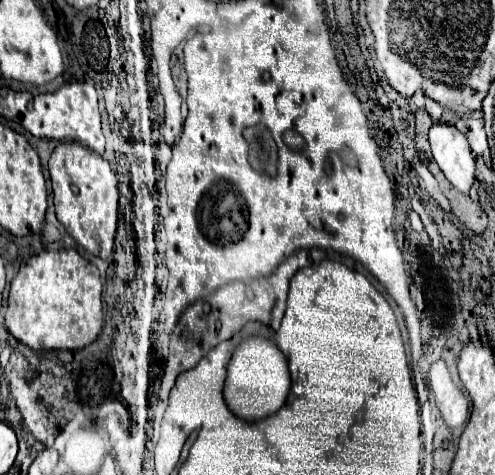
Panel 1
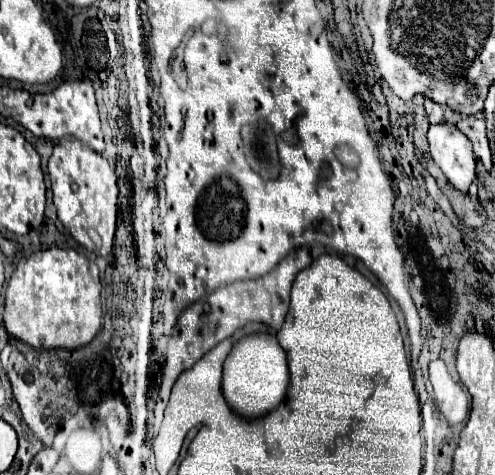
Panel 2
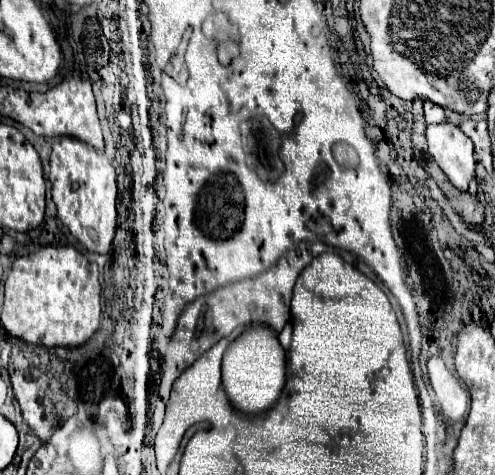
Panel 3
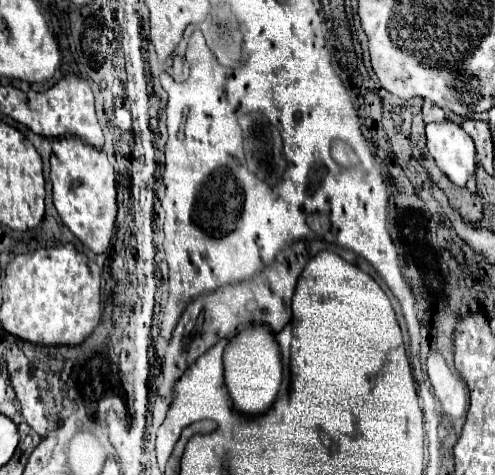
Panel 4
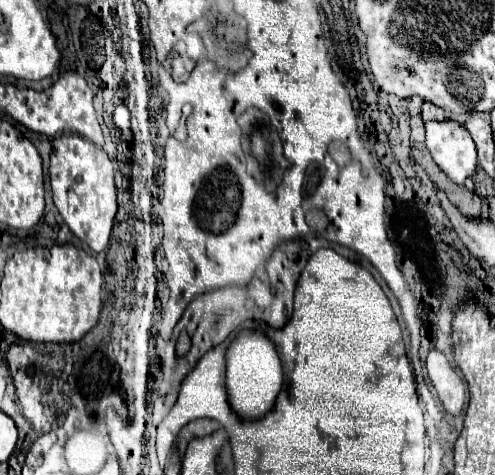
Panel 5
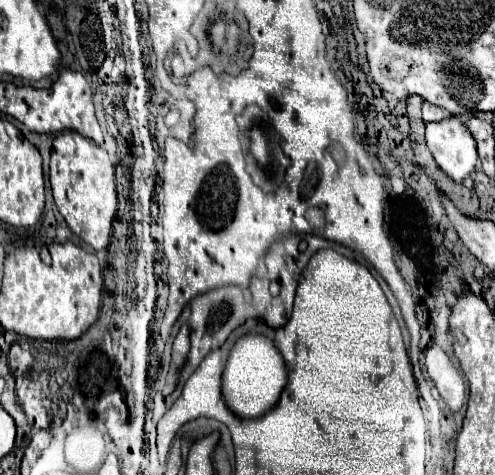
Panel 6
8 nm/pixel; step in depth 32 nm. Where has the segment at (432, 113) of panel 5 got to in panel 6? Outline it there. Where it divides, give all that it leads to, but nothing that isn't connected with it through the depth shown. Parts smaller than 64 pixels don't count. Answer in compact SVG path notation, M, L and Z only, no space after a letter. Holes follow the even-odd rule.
M424 102L424 106L422 106L422 114L424 114L422 116L424 122L432 122L432 120L442 120L444 118L444 110L434 106L434 104L428 104L428 102Z

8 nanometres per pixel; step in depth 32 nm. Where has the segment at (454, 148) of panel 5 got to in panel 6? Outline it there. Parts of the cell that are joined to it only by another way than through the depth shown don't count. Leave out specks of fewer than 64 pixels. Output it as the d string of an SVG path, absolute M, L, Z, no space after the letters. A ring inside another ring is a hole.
M454 116L444 118L440 122L426 122L426 144L436 160L436 164L456 182L462 182L464 176L472 174L476 170L478 162L478 152L476 152L476 142L470 134L470 130Z

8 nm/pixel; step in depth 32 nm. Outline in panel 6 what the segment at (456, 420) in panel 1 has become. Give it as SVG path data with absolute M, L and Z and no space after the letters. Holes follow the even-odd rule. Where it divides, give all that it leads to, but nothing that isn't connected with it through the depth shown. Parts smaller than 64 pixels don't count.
M432 344L426 350L424 364L426 364L426 372L432 378L432 382L436 384L440 396L450 406L450 410L456 412L466 400L466 380L464 380L462 372L454 366L452 360L448 360L448 354L438 344Z

